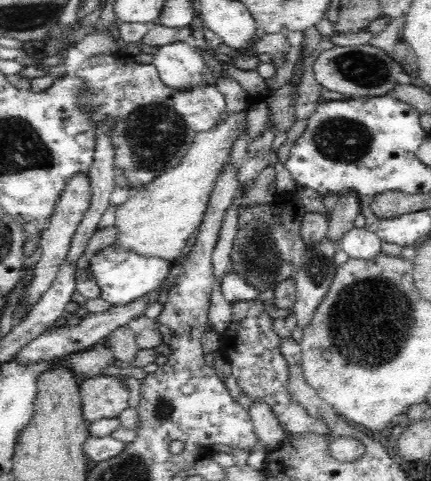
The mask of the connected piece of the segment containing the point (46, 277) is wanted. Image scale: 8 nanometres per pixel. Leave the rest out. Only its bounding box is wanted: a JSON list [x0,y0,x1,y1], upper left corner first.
[21,172,91,313]

